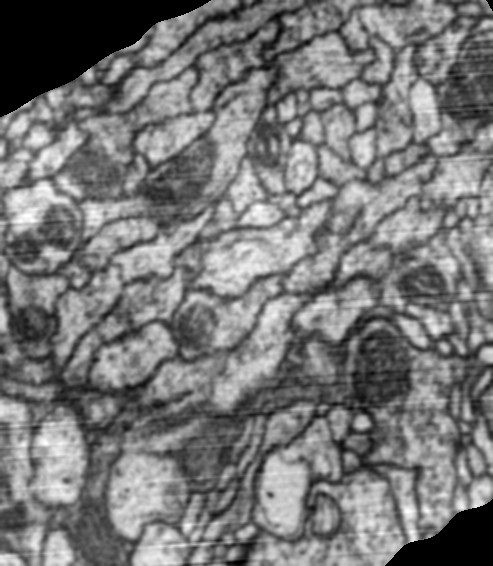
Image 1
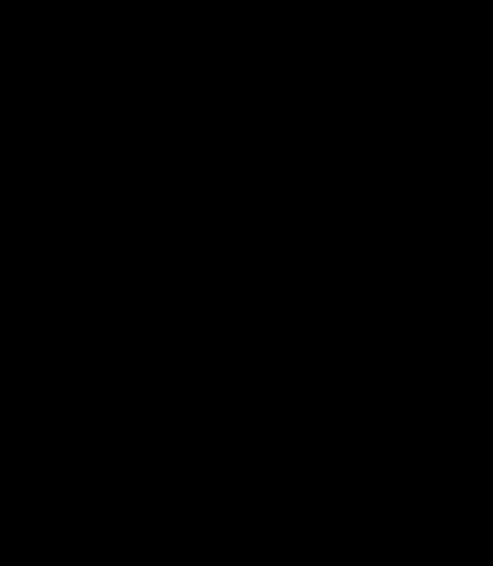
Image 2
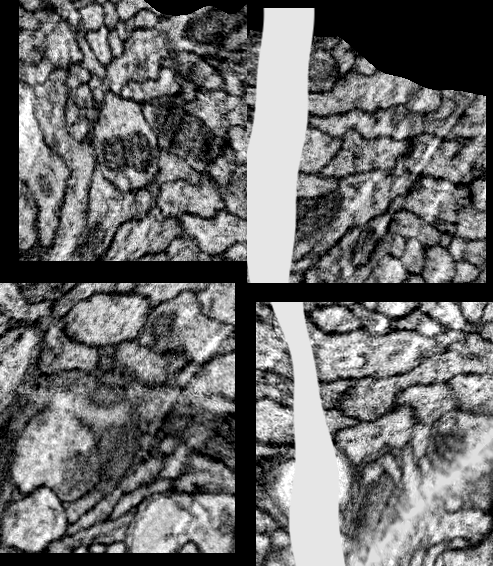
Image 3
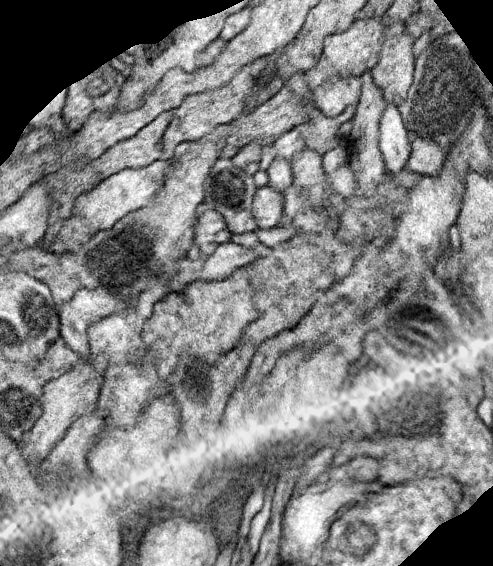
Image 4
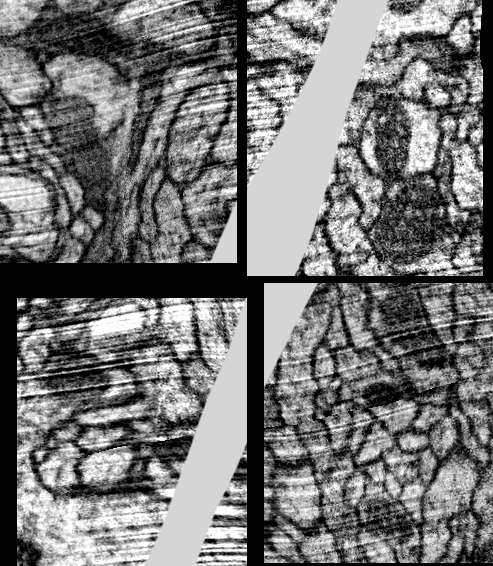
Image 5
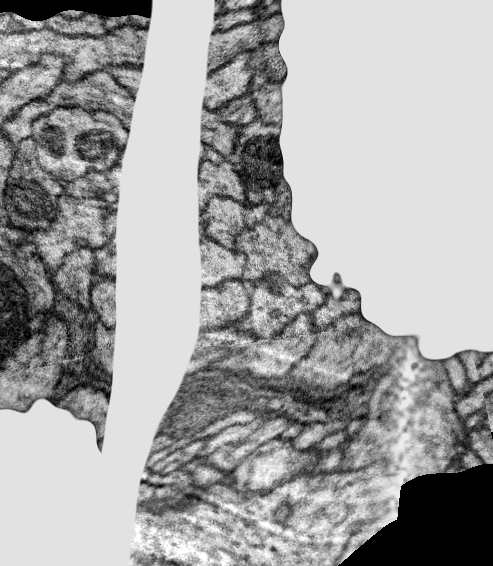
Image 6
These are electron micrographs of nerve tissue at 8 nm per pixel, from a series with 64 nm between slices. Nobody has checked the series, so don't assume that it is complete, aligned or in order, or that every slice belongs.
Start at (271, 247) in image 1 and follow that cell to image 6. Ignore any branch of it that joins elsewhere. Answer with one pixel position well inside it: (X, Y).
(280, 246)

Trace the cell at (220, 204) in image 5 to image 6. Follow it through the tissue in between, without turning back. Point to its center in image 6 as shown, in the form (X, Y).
(213, 260)

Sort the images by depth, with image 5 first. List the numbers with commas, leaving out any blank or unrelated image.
5, 3, 1, 4, 6

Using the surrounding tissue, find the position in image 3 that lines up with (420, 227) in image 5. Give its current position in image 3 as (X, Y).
(182, 121)

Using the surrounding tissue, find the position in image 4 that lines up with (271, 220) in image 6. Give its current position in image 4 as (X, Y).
(163, 304)

